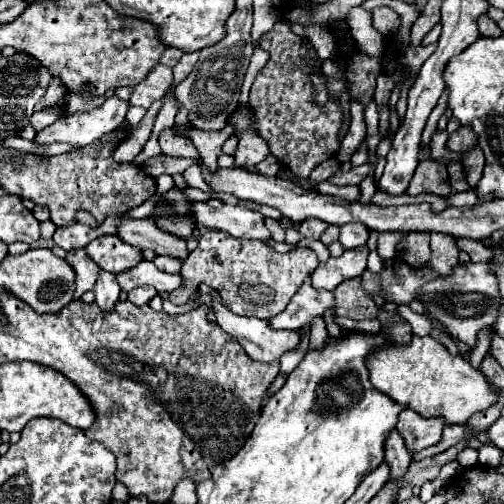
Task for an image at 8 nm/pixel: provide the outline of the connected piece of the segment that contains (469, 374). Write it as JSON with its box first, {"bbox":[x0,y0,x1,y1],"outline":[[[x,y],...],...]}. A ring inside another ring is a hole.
{"bbox":[365,335,497,423],"outline":[[[413,335],[409,343],[387,339],[379,349],[365,357],[369,381],[375,389],[391,397],[395,403],[409,405],[421,417],[443,415],[447,423],[465,423],[473,413],[487,409],[497,401],[497,393],[489,387],[483,373],[473,369],[463,355],[449,355],[433,337]]]}

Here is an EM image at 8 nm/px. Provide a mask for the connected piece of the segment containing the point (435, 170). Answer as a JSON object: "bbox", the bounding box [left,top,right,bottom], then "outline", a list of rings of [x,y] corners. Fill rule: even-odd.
{"bbox":[407,157,451,195],"outline":[[[427,157],[419,163],[409,183],[407,193],[409,195],[419,195],[419,193],[429,193],[435,195],[449,195],[451,187],[447,185],[447,169],[433,157]]]}

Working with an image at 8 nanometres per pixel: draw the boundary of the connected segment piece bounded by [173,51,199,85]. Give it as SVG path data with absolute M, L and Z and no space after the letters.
M193 51L193 53L185 53L183 57L181 57L181 61L173 67L173 77L175 77L175 85L177 83L181 83L187 75L189 75L189 71L193 69L193 65L195 65L195 61L199 59L199 51Z

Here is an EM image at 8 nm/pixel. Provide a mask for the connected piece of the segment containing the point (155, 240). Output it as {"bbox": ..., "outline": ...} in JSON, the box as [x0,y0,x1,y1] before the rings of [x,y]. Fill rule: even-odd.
{"bbox":[117,215,189,261],"outline":[[[121,215],[117,223],[117,235],[121,237],[121,241],[141,251],[151,249],[157,255],[171,255],[181,261],[189,255],[181,237],[161,231],[151,219],[133,219],[129,215]]]}

